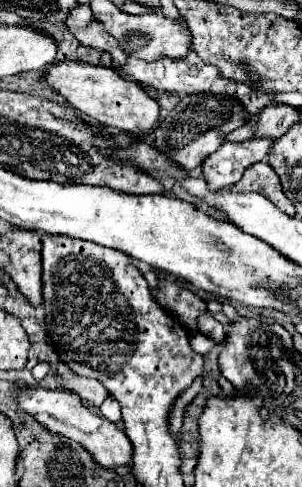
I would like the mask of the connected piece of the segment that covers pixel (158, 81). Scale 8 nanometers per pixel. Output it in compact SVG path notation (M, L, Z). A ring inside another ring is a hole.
M189 52L185 58L159 58L155 62L143 62L139 58L127 58L127 62L121 66L123 74L129 74L133 80L153 88L153 90L161 90L161 92L171 92L171 94L197 94L197 92L225 92L225 82L227 78L223 78L219 74L219 70L215 70L215 66L205 64L195 52Z

